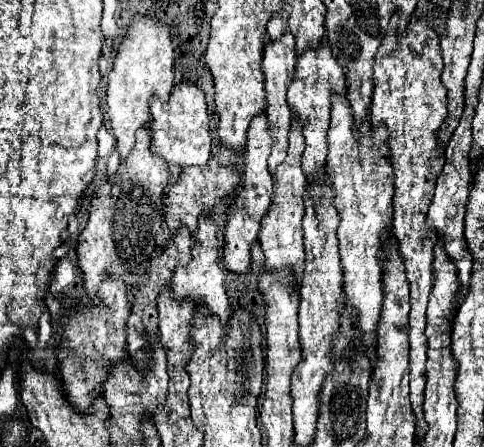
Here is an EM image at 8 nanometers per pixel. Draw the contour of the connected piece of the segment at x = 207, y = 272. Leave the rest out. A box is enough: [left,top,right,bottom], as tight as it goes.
[172,216,230,324]

